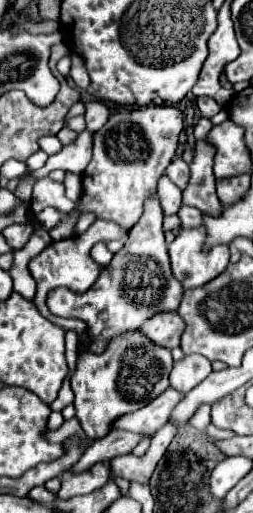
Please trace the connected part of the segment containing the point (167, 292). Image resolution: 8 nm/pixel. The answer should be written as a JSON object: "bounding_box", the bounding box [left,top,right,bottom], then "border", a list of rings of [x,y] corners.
{"bounding_box":[47,197,183,353],"border":[[[153,197],[149,203],[145,203],[145,213],[137,221],[137,225],[129,231],[123,249],[117,251],[111,263],[101,269],[99,279],[89,291],[79,295],[79,293],[71,293],[66,287],[60,287],[47,296],[47,306],[54,315],[85,321],[87,325],[85,333],[89,335],[85,347],[89,353],[103,353],[113,337],[127,331],[137,331],[147,319],[151,319],[157,313],[177,311],[183,297],[183,285],[171,273],[171,263],[169,263],[167,243],[163,237],[161,223],[163,223],[163,213],[159,205],[159,197]]]}

